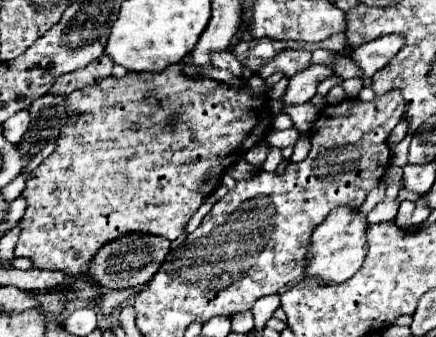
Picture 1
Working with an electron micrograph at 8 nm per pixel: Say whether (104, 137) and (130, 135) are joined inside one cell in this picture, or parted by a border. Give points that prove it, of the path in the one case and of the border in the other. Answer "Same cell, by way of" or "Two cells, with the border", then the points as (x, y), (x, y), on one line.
Same cell, by way of (117, 134)

